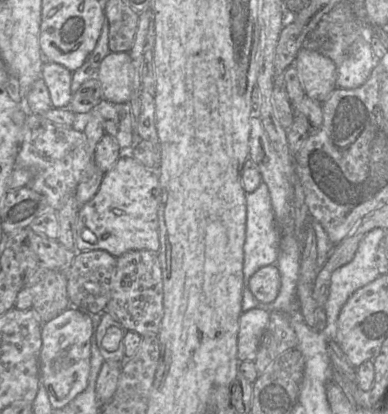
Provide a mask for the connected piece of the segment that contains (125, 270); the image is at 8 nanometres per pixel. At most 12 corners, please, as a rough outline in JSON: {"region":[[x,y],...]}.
{"region":[[158,254],[117,258],[105,311],[141,336],[158,334]]}

